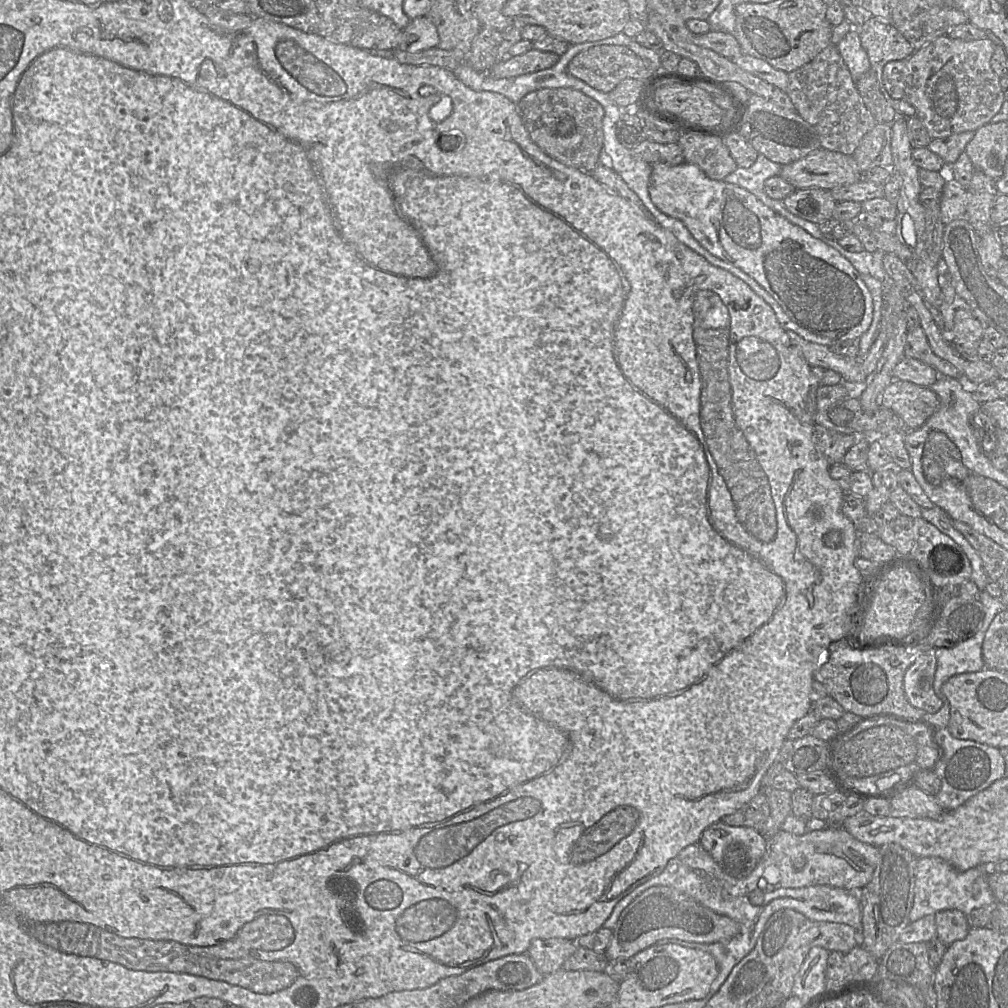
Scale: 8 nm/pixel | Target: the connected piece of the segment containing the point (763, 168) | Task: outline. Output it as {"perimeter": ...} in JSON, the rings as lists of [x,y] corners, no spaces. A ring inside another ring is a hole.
{"perimeter":[[[759,154],[755,163],[749,168],[737,167],[732,173],[727,175],[723,181],[738,185],[759,199],[771,210],[795,224],[816,239],[824,242],[824,237],[828,239],[819,229],[819,225],[790,213],[784,206],[782,200],[770,198],[764,190],[765,181],[773,176],[779,176],[782,165],[772,162],[765,156]]]}

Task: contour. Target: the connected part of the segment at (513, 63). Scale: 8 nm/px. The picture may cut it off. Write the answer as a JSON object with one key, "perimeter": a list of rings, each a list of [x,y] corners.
{"perimeter":[[[531,49],[522,55],[496,62],[488,71],[493,78],[512,78],[553,67],[560,56],[552,52]]]}

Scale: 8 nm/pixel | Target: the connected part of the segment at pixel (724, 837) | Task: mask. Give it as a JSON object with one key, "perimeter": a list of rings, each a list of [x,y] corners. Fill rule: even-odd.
{"perimeter":[[[722,821],[706,828],[699,843],[726,874],[737,879],[747,877],[769,849],[769,840],[754,828],[729,826]]]}

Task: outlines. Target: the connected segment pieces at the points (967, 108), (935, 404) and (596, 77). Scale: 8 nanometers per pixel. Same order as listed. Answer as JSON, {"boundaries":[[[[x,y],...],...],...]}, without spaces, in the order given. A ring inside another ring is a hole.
{"boundaries":[[[[940,36],[910,57],[888,62],[882,71],[883,86],[891,98],[914,107],[931,139],[976,131],[991,122],[1005,101],[1000,77],[990,65],[995,47],[988,38],[965,41]]],[[[893,380],[881,395],[882,407],[896,413],[906,430],[921,427],[939,408],[940,399],[930,387]]],[[[599,45],[577,54],[567,65],[567,73],[602,93],[610,93],[625,79],[643,80],[644,83],[661,74],[661,69],[654,71],[648,61],[642,60],[627,46]]]]}

